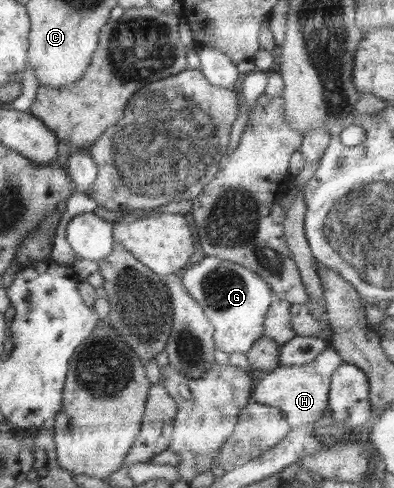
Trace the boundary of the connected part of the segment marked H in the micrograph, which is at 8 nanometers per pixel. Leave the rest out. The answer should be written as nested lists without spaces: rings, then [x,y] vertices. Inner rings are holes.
[[[330,346],[306,365],[280,365],[270,373],[257,376],[248,401],[250,404],[264,404],[281,409],[292,428],[310,423],[321,428],[320,419],[329,411],[327,405],[332,375],[342,364],[340,354]]]

